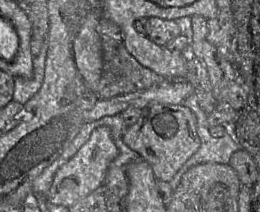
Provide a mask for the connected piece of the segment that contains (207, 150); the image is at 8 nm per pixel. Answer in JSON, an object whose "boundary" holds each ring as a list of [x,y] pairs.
{"boundary":[[[197,124],[197,135],[200,140],[199,149],[184,163],[180,170],[170,181],[172,190],[179,185],[183,175],[196,165],[204,163],[227,164],[234,152],[242,149],[235,134],[225,134],[222,137],[213,137],[209,133],[209,124]]]}

